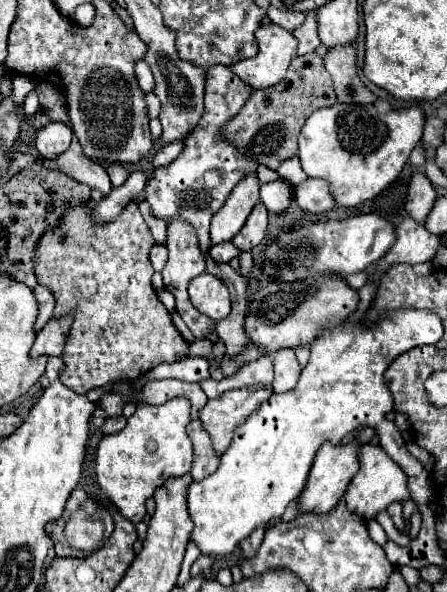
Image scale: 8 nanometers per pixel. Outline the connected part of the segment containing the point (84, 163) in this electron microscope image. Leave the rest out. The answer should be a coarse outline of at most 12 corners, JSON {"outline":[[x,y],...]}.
{"outline":[[78,140],[56,160],[40,160],[74,180],[112,192],[112,182],[102,164],[82,154]]}

